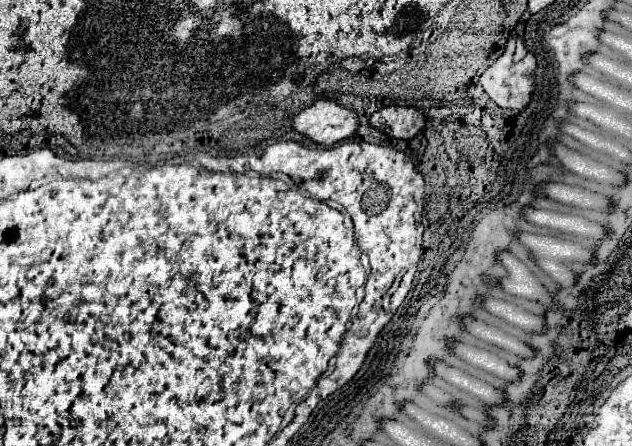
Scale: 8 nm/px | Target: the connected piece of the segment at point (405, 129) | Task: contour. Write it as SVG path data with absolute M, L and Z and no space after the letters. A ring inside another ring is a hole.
M385 106L369 118L369 124L391 138L411 140L425 126L425 116L417 108Z

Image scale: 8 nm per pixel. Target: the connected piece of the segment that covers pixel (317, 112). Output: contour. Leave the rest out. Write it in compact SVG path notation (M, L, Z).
M315 100L291 118L291 128L315 144L331 146L357 132L357 116L333 100Z

